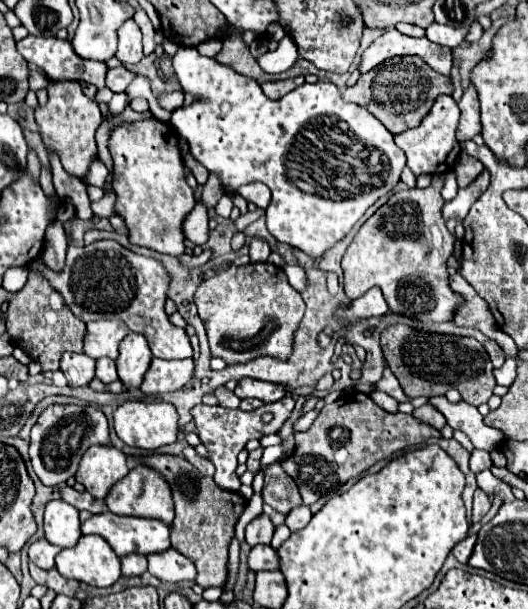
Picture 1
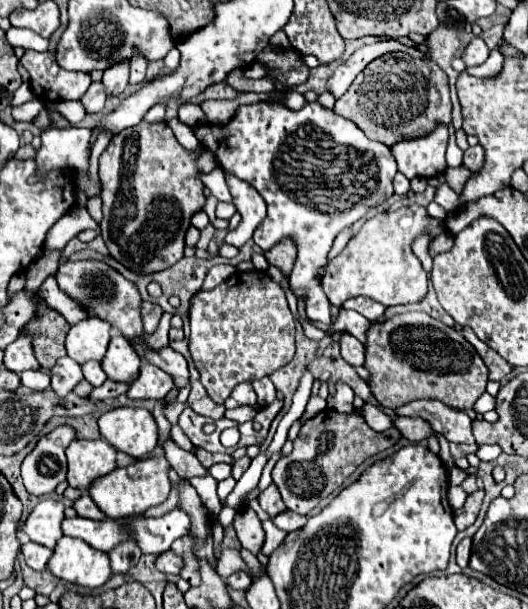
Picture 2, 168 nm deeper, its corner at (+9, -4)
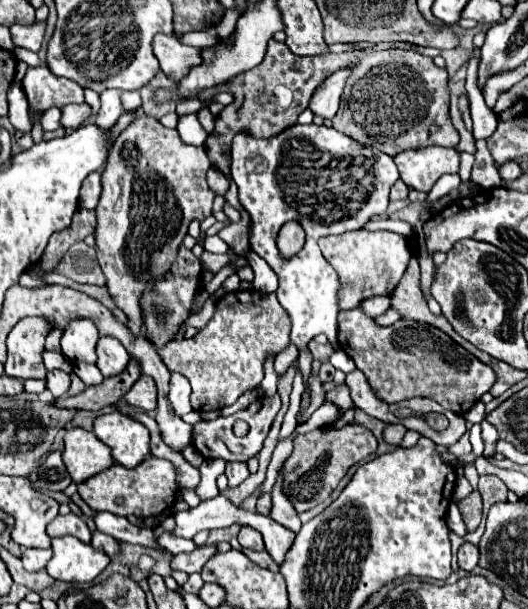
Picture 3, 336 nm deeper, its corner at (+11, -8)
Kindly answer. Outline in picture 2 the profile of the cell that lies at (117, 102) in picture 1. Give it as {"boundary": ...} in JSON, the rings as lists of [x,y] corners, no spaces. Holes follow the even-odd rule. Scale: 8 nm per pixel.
{"boundary":[[[70,127],[66,131],[48,129],[42,133],[42,147],[36,155],[36,173],[30,177],[36,183],[42,175],[62,169],[78,169],[80,171],[80,189],[86,191],[88,197],[100,193],[100,185],[88,181],[88,141],[90,129],[86,127]]]}

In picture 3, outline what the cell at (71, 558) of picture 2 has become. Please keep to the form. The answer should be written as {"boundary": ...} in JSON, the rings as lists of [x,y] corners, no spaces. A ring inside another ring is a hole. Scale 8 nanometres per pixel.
{"boundary":[[[68,535],[52,539],[52,549],[54,557],[48,561],[46,571],[58,581],[90,583],[110,563],[106,553]]]}

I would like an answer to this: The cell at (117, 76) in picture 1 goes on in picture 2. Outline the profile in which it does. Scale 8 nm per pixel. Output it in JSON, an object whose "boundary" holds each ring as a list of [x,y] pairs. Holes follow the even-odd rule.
{"boundary":[[[94,81],[80,101],[84,103],[84,107],[86,107],[88,113],[102,111],[102,107],[106,103],[106,87],[104,87],[104,83],[102,81]]]}

